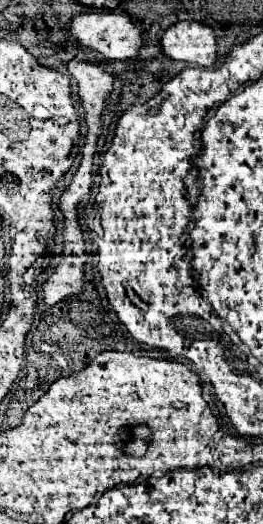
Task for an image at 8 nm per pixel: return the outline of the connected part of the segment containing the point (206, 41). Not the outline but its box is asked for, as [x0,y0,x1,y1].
[162,21,216,67]

